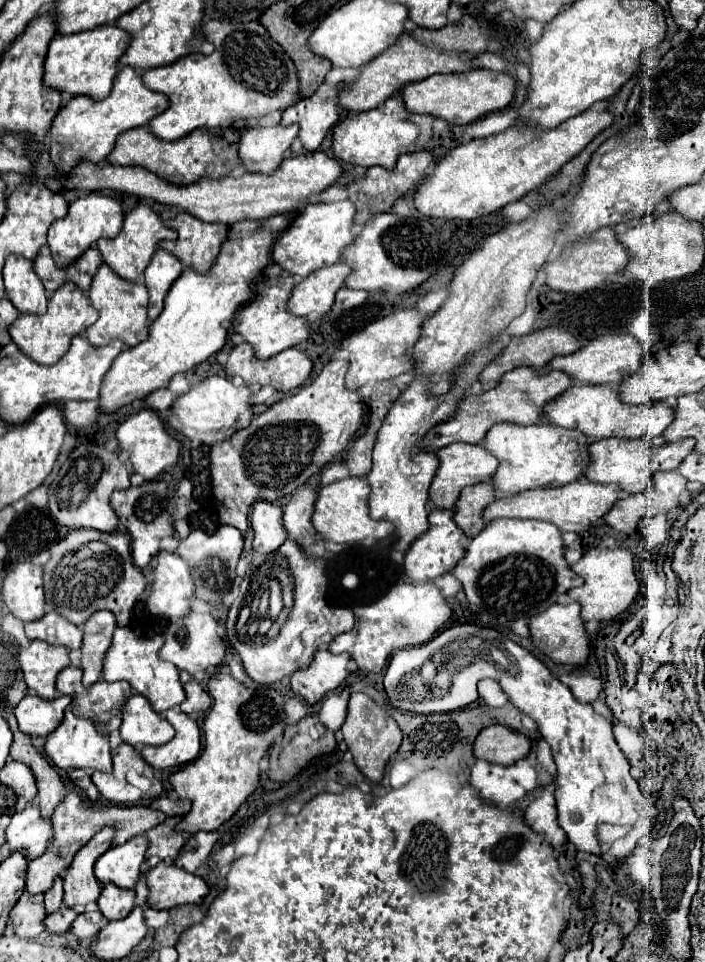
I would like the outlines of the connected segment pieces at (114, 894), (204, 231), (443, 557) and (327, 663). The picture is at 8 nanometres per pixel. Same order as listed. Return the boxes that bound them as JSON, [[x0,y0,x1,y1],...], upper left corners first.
[[97,883,135,921],[159,211,227,273],[403,509,465,583],[291,649,349,705]]

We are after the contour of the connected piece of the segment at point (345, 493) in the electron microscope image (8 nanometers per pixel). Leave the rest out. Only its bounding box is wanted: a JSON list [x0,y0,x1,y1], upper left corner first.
[313,477,393,547]

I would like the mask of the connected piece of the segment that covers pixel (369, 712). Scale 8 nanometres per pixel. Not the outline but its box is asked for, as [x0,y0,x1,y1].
[341,693,401,783]

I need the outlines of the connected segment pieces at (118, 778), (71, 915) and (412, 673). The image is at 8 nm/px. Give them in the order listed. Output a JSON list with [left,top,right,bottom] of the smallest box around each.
[[91,743,163,805],[45,905,77,935],[383,625,657,867]]

